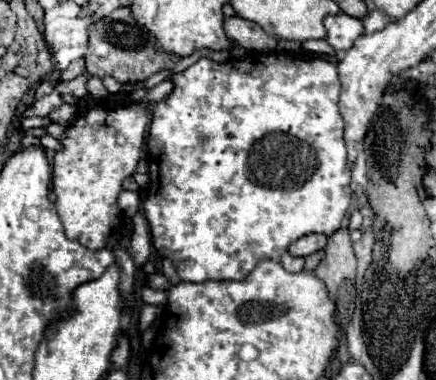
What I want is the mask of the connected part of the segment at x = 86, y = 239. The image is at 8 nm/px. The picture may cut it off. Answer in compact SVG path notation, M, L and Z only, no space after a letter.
M169 79L146 92L141 103L119 107L115 111L91 109L67 127L63 149L53 159L53 187L57 195L57 211L69 239L79 241L87 249L103 249L105 239L111 233L111 225L121 219L117 197L125 177L133 175L135 165L141 159L141 147L145 143L145 127L149 127L145 103L160 101L171 93Z

